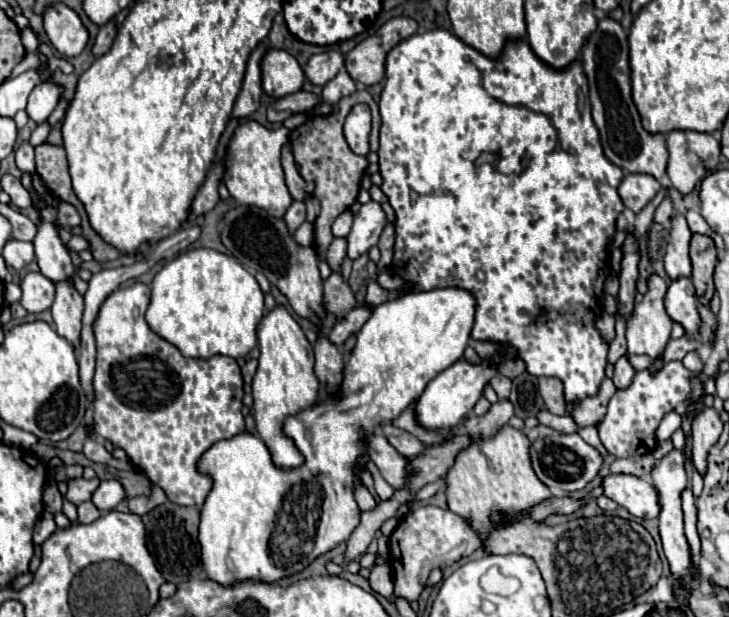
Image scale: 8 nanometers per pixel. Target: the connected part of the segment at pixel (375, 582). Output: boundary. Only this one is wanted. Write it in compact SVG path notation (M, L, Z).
M374 565L368 581L370 581L372 591L376 591L380 595L392 595L394 585L392 585L392 579L390 579L390 567L388 565Z

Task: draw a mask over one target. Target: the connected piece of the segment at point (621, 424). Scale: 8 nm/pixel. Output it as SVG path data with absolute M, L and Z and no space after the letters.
M670 361L658 371L658 375L650 375L650 371L638 371L634 375L632 385L626 391L616 391L608 403L606 417L598 423L598 433L602 445L614 457L632 457L652 453L658 445L656 429L662 417L684 403L690 395L690 371L682 365L682 361Z

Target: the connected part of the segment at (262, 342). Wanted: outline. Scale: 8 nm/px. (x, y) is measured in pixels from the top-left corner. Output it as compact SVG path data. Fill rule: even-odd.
M276 305L272 311L264 313L256 329L258 335L258 369L252 381L254 395L254 419L256 431L270 443L270 451L274 451L274 463L280 467L298 467L302 463L302 455L290 439L282 439L278 431L282 431L282 423L288 415L296 415L298 411L310 407L314 399L318 399L318 379L314 375L314 351L310 341L306 339L298 321L288 313L284 305Z

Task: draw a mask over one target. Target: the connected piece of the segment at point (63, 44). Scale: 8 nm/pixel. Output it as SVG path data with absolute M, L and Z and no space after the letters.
M50 3L44 17L44 31L50 43L66 57L80 55L88 41L88 31L84 29L80 17L64 3Z

